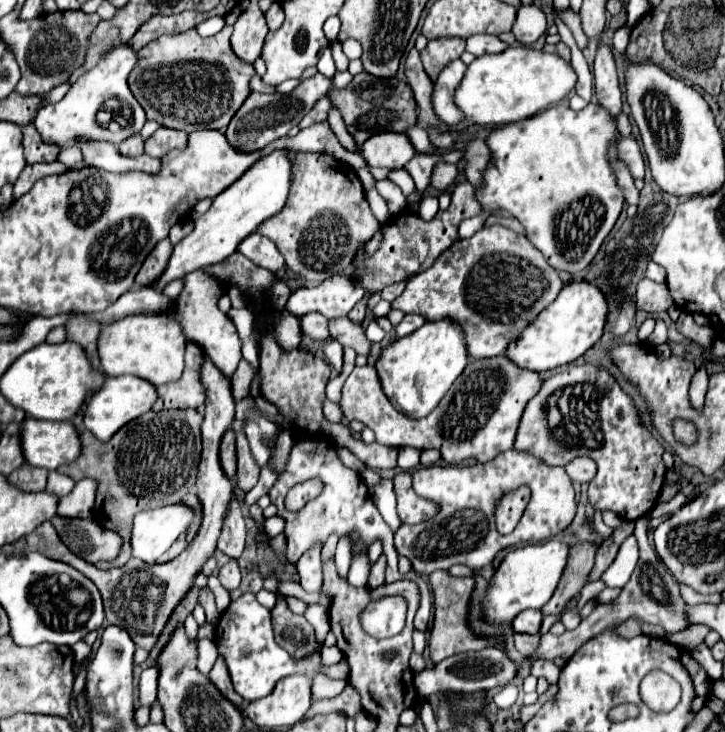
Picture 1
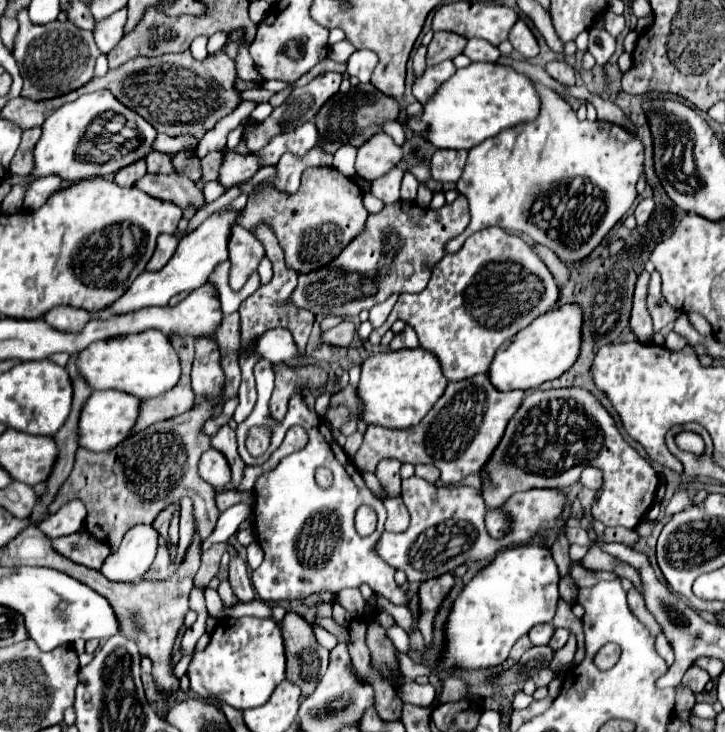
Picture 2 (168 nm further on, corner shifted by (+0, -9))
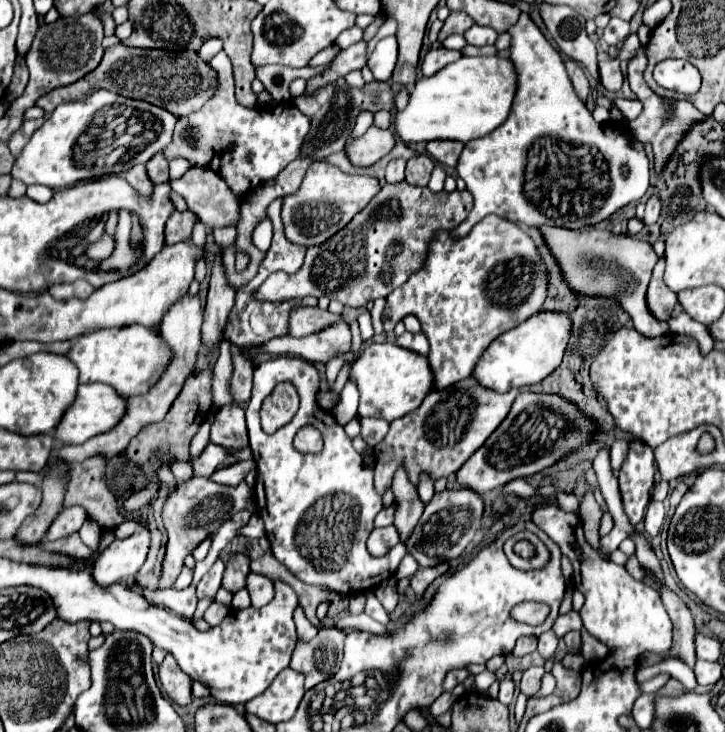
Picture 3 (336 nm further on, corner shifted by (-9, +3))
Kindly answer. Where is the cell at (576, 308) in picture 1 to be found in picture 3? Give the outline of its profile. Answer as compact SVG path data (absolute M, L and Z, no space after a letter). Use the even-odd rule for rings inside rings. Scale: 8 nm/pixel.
M539 312L525 320L515 330L505 332L503 336L495 338L489 348L479 356L473 378L495 392L507 392L511 388L523 388L529 384L535 384L549 376L563 358L563 352L567 348L567 336L571 332L571 320L567 316L557 312Z

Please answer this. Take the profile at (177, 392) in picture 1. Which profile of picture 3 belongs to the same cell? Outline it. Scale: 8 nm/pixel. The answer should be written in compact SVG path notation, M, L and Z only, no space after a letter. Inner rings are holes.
M189 292L185 296L181 296L163 316L161 320L161 326L159 326L159 334L161 338L165 340L165 344L171 348L173 352L173 358L169 362L169 366L161 372L161 376L157 378L157 382L143 394L143 396L131 396L127 398L127 410L121 418L121 422L111 428L109 432L103 432L103 434L97 434L93 438L89 438L85 444L79 444L79 446L59 446L59 448L53 448L51 452L51 460L65 460L67 464L73 464L73 462L83 462L95 454L99 456L105 456L105 458L113 458L117 454L121 454L129 440L133 436L139 434L141 428L145 428L147 424L151 422L159 422L163 420L163 416L167 414L167 410L171 408L173 400L179 396L185 380L189 374L193 374L195 370L195 362L197 362L197 352L199 352L199 346L201 346L201 324L203 324L203 308L201 308L201 300L199 296L191 296Z

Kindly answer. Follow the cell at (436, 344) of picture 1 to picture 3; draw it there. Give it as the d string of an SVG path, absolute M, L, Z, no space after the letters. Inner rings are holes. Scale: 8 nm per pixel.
M371 344L351 364L349 380L359 390L359 416L383 418L393 422L403 418L407 412L419 408L427 392L431 392L433 376L427 358L419 358L415 352L407 352L397 344Z

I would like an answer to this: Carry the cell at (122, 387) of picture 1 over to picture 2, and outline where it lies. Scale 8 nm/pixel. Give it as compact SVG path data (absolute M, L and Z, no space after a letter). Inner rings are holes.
M94 390L90 400L84 404L80 414L80 446L92 452L108 452L126 440L138 420L140 402L136 396L130 396L120 390Z

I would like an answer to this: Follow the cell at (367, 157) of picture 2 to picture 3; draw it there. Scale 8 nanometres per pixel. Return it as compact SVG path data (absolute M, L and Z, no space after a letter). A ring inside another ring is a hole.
M371 126L363 136L353 138L345 144L345 154L355 168L371 166L391 152L395 146L395 134L391 130L381 130Z

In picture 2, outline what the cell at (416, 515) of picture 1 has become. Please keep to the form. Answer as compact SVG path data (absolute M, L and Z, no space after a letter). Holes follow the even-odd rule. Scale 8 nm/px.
M402 496L384 500L384 506L388 510L386 520L386 532L406 532L410 526L410 514L402 502Z

